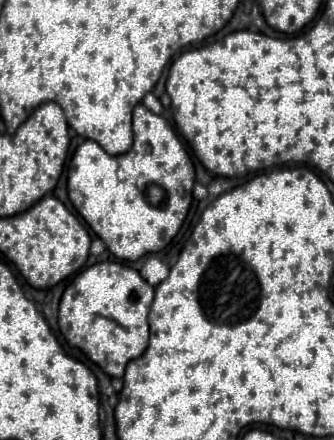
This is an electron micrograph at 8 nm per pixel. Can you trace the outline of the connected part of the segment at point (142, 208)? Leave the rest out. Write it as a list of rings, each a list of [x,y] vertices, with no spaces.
[[[138,104],[134,108],[132,124],[134,124],[134,144],[126,154],[110,156],[100,148],[100,144],[86,140],[84,144],[78,146],[78,150],[74,152],[68,164],[70,202],[74,204],[78,214],[86,220],[86,224],[94,230],[94,234],[106,242],[108,250],[116,258],[128,260],[128,262],[136,262],[146,254],[160,252],[172,242],[172,238],[178,234],[190,210],[192,188],[196,182],[194,166],[188,152],[184,150],[182,142],[178,140],[178,136],[174,134],[170,124],[162,116]]]

